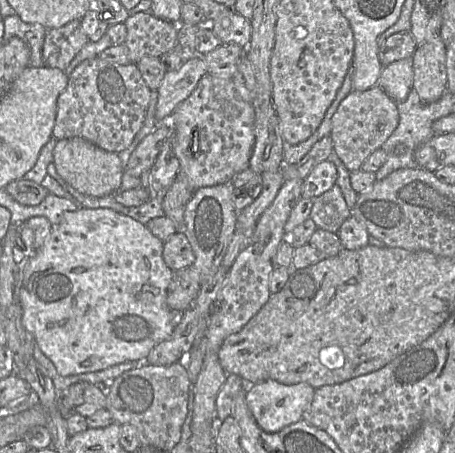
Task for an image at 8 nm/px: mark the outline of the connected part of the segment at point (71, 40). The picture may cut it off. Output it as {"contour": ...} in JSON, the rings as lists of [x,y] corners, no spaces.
{"contour":[[[81,19],[48,29],[42,48],[43,66],[65,70],[88,41]]]}

